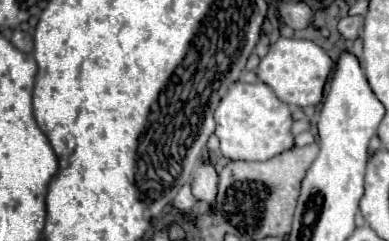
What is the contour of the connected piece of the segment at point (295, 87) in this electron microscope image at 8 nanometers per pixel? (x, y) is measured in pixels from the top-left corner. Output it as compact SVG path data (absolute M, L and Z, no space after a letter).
M278 37L278 41L270 45L268 55L260 59L256 75L278 95L278 99L282 99L282 103L290 107L310 107L320 103L330 69L332 69L332 59L316 43L298 37L288 37L288 39Z

